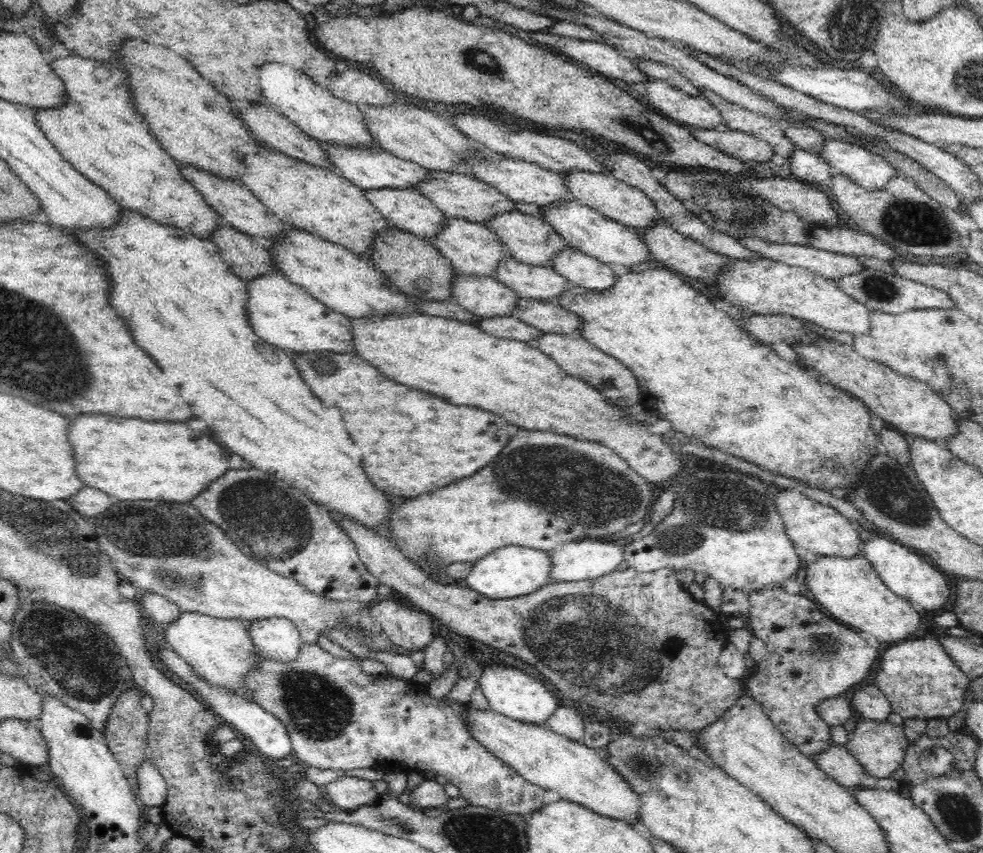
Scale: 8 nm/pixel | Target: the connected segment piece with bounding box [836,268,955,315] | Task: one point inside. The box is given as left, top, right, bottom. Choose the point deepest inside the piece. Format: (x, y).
(890, 293)

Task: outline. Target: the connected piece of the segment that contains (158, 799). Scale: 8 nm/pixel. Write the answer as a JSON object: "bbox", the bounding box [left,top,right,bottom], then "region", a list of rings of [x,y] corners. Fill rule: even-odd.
{"bbox":[136,759,167,809],"region":[[[148,759],[136,769],[139,795],[138,800],[147,809],[162,807],[167,797],[167,782],[158,767]]]}

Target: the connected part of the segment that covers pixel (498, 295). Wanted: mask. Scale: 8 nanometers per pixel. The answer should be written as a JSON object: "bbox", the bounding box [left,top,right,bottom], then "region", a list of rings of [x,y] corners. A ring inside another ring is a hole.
{"bbox":[451,274,520,318],"region":[[[458,274],[451,284],[451,296],[469,313],[488,318],[512,316],[515,302],[520,298],[492,277]]]}

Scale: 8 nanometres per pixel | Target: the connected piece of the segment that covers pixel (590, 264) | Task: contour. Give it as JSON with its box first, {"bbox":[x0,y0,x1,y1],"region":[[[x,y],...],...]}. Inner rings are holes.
{"bbox":[548,247,616,291],"region":[[[566,247],[559,253],[552,258],[548,267],[570,284],[598,291],[608,290],[614,284],[616,275],[606,264],[572,247]]]}

